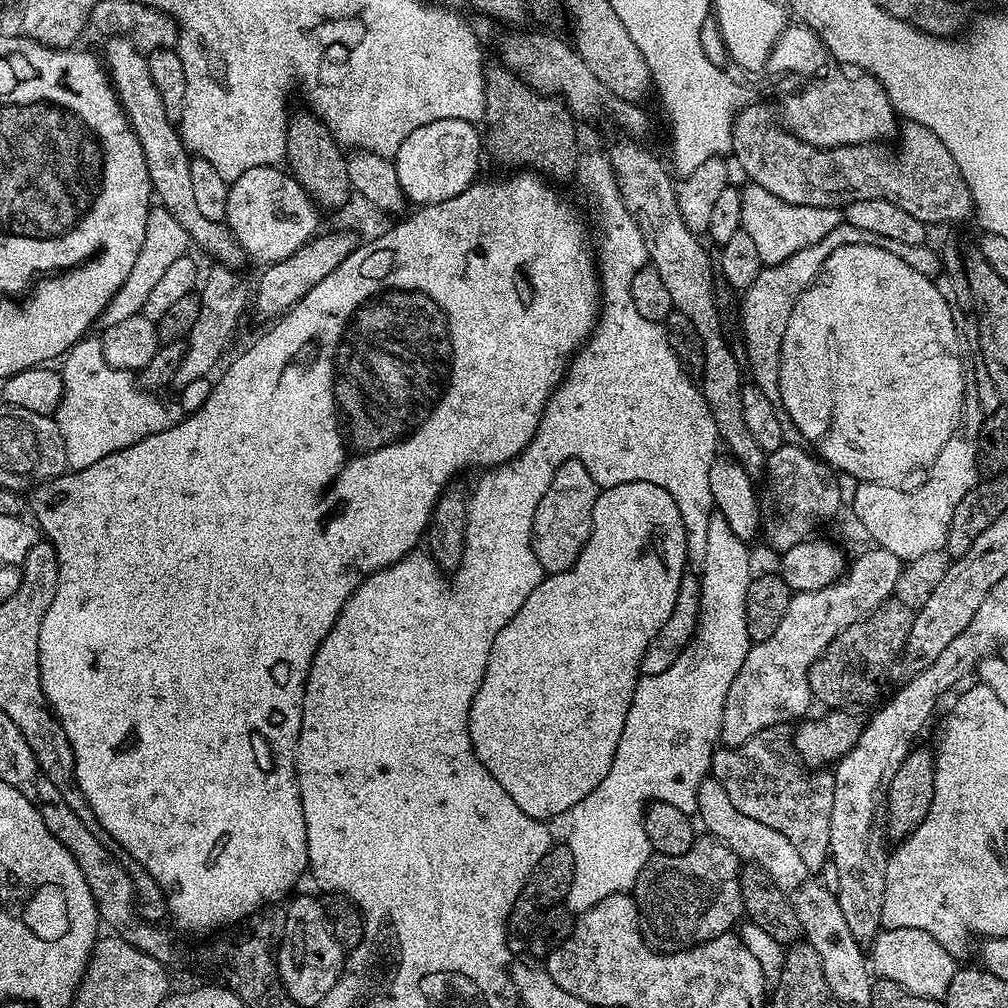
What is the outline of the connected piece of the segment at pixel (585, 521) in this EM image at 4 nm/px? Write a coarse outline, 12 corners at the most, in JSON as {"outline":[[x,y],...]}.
{"outline":[[558,466],[532,519],[545,573],[570,572],[592,533],[598,485]]}

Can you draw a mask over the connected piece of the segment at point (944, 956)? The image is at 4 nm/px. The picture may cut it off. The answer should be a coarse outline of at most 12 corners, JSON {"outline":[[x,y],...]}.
{"outline":[[884,928],[871,971],[943,998],[957,967],[926,930]]}

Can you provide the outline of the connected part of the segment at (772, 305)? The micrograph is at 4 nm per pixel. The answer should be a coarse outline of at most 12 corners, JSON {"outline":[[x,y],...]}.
{"outline":[[841,222],[761,267],[740,320],[751,379],[778,410],[785,444],[805,443],[782,406],[782,338],[794,302],[838,246],[888,238]]}

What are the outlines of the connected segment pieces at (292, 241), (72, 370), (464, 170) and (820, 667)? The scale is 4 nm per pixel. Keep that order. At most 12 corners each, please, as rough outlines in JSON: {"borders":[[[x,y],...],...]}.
{"borders":[[[276,166],[231,181],[224,220],[261,265],[317,235],[321,213]],[[99,339],[64,353],[54,419],[69,469],[175,428]],[[471,120],[418,126],[394,153],[413,205],[477,179],[482,132]],[[887,600],[814,662],[828,710],[868,704],[901,659],[913,609]]]}

